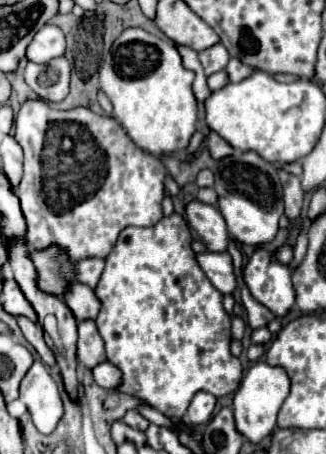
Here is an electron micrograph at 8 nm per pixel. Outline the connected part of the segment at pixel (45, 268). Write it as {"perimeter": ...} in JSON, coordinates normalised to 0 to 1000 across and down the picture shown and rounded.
{"perimeter":[[[150,544],[150,548],[169,548],[169,570],[144,553],[107,557],[101,566],[113,606],[120,606],[120,637],[138,645],[169,645],[175,654],[193,654],[206,623],[230,610],[230,584],[206,570],[199,553],[175,544]]]}

